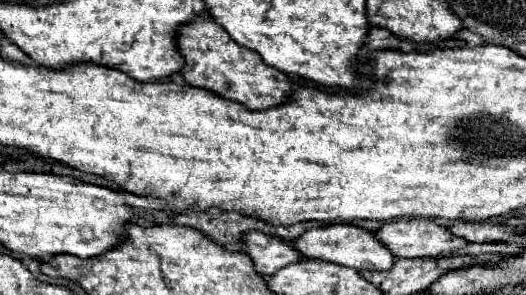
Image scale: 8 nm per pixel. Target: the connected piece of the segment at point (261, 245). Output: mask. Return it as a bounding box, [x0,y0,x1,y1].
[244,232,302,276]

